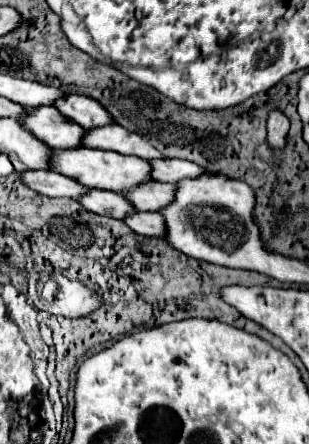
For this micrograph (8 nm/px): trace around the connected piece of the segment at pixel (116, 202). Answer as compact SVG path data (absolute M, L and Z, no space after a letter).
M92 190L92 196L84 196L84 200L80 200L80 204L84 204L84 208L88 208L96 214L112 216L116 220L124 220L128 214L136 212L134 204L124 194L116 194L116 192Z

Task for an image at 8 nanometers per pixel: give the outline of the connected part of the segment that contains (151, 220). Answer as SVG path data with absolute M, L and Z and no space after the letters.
M136 212L136 216L128 216L128 220L124 222L142 236L154 236L154 238L166 236L166 220L156 212Z

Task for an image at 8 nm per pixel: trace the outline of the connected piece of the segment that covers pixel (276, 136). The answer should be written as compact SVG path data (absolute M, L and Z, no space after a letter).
M274 108L268 114L268 142L272 144L272 148L280 148L280 144L284 144L288 128L290 128L288 118L284 118L284 114L278 108Z

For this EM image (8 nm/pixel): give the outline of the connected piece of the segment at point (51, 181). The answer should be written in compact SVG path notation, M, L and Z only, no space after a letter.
M24 172L24 180L28 180L28 186L44 196L66 196L66 198L80 198L88 192L88 188L68 176L62 176L58 172Z

